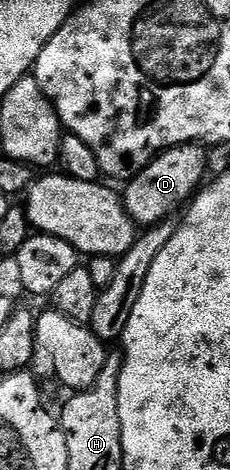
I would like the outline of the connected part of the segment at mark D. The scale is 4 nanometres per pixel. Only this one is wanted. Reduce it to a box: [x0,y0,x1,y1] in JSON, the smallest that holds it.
[123,143,206,229]

